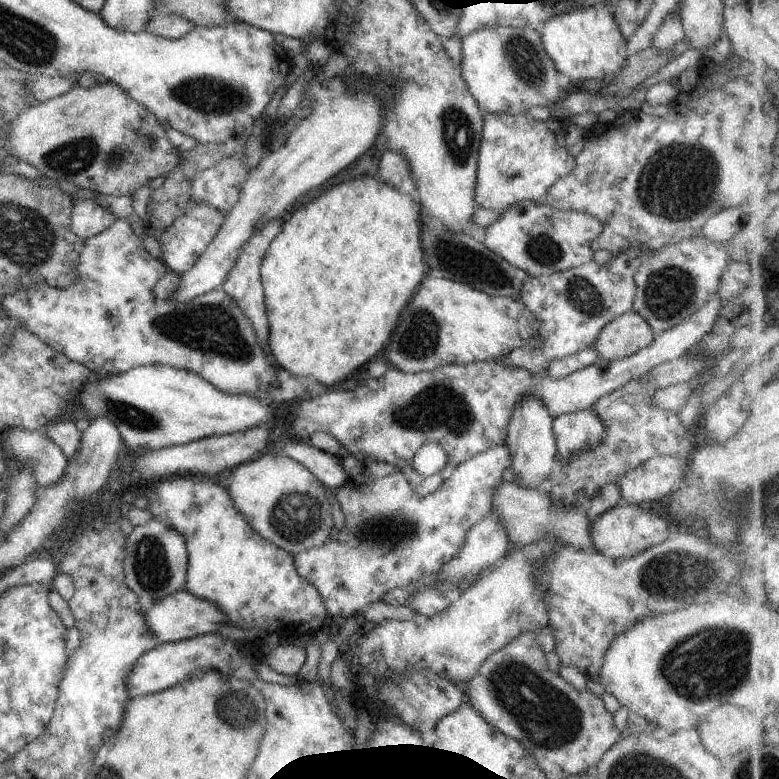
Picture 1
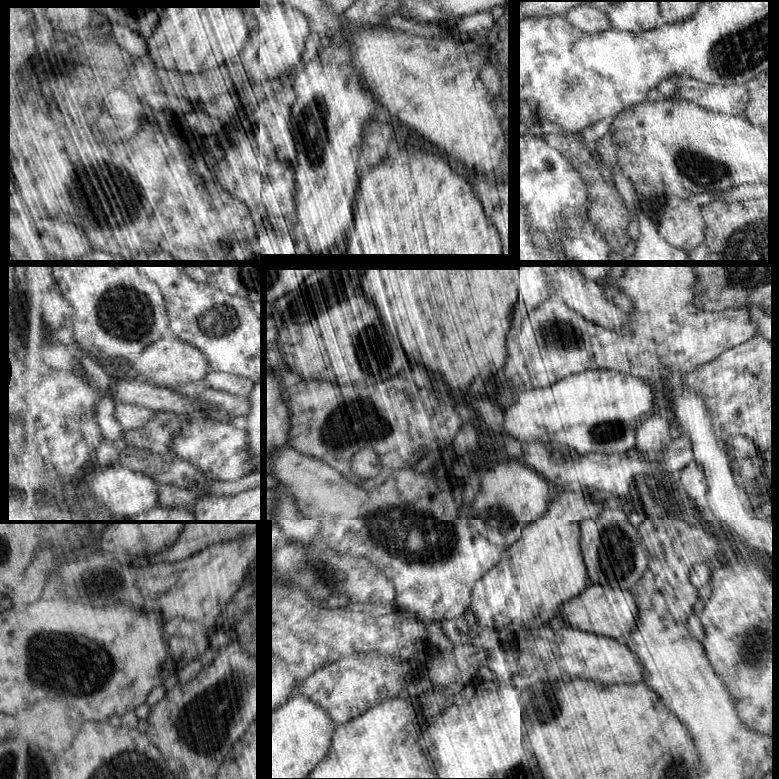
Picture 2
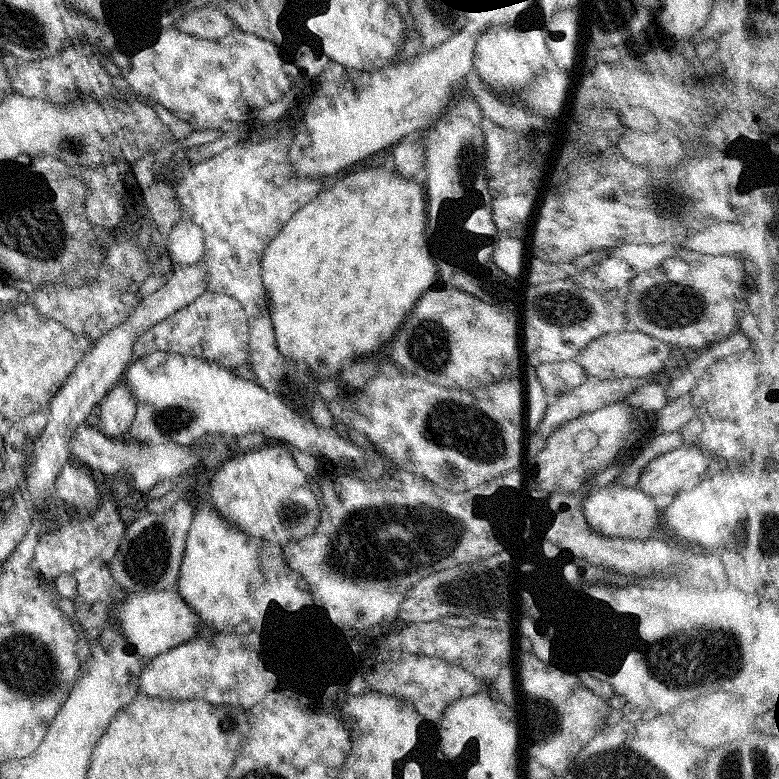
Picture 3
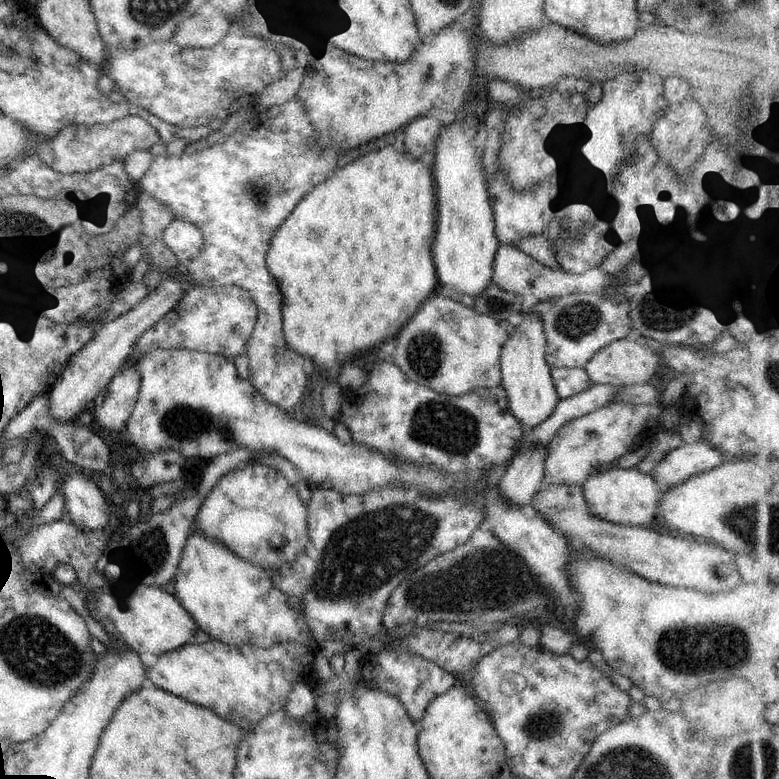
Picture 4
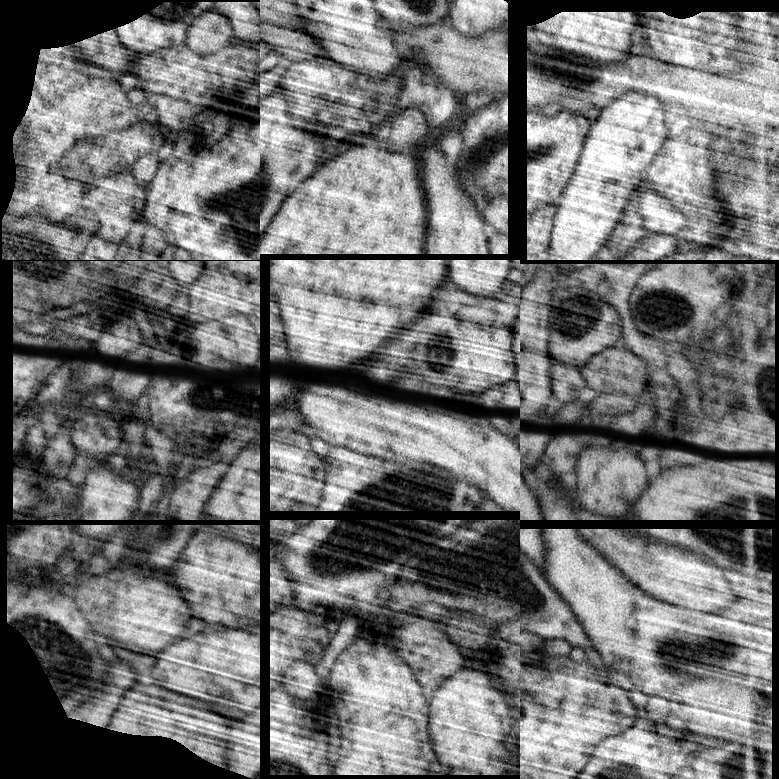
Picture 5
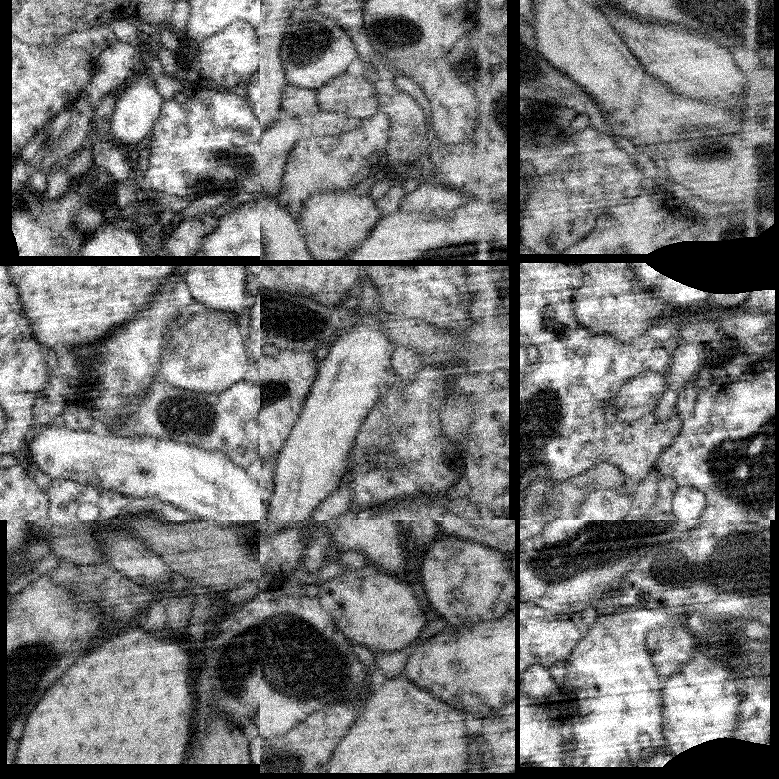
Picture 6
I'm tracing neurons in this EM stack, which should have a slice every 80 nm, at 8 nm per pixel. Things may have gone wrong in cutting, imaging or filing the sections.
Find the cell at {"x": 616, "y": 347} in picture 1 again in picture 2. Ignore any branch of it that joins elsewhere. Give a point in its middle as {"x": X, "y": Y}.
{"x": 170, "y": 362}

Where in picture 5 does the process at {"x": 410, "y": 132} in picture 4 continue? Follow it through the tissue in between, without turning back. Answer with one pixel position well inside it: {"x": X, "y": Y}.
{"x": 409, "y": 127}

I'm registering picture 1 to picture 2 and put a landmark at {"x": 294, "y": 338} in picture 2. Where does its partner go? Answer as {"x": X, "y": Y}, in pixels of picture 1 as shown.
{"x": 508, "y": 314}

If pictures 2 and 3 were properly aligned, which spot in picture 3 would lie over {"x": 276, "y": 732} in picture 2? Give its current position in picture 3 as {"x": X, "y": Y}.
{"x": 503, "y": 734}

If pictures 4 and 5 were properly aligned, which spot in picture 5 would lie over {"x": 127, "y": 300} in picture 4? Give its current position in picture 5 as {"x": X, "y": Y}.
{"x": 132, "y": 329}

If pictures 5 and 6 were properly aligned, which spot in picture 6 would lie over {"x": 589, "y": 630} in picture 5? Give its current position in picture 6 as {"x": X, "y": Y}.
{"x": 591, "y": 101}

